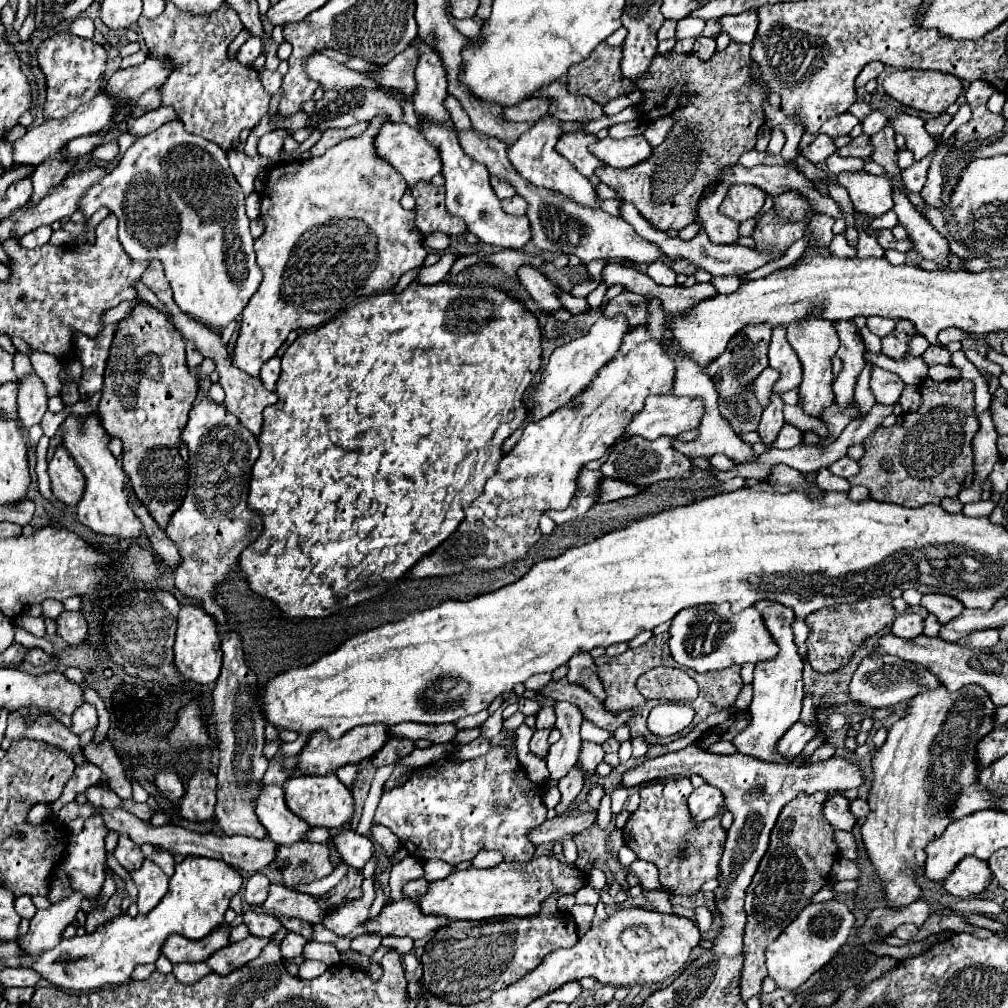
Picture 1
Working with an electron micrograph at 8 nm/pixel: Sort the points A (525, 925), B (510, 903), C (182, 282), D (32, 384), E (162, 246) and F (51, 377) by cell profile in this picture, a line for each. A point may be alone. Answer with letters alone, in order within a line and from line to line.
A
B
C E
D
F

